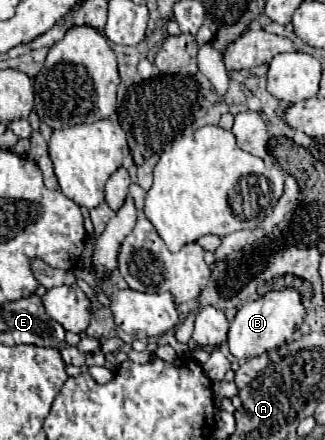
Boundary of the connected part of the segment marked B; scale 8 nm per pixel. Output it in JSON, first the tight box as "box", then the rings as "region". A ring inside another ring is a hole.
{"box":[229,287,307,359],"region":[[[287,287],[281,291],[269,291],[263,297],[245,303],[237,311],[229,327],[231,355],[237,359],[249,359],[249,357],[257,357],[273,349],[279,349],[283,343],[287,343],[293,337],[297,325],[305,319],[305,315],[307,315],[307,309],[301,303],[299,291],[293,287]]]}

